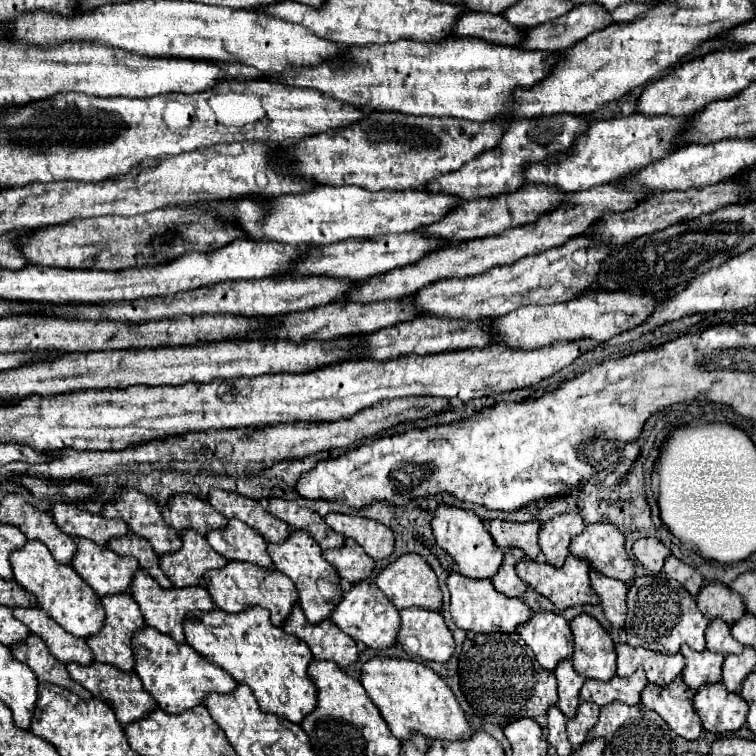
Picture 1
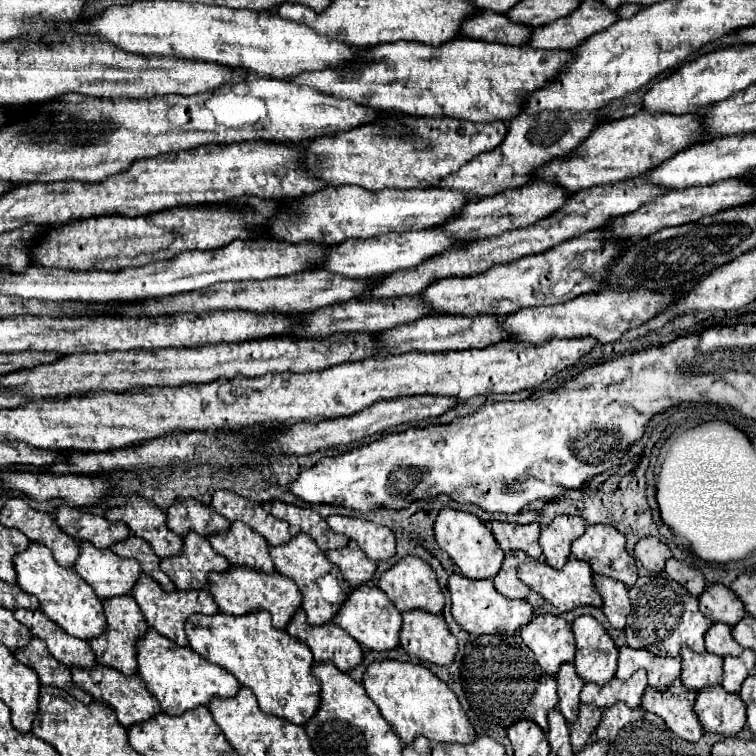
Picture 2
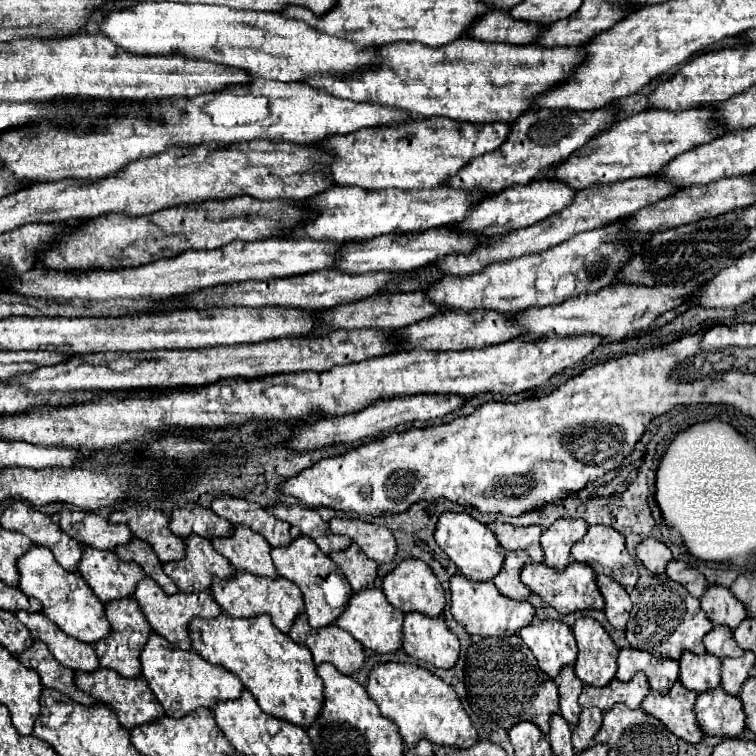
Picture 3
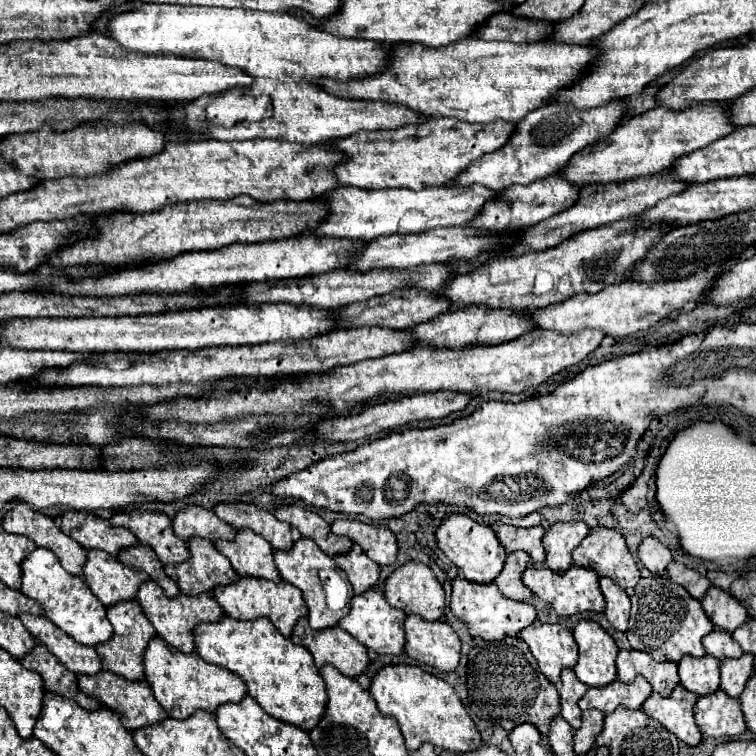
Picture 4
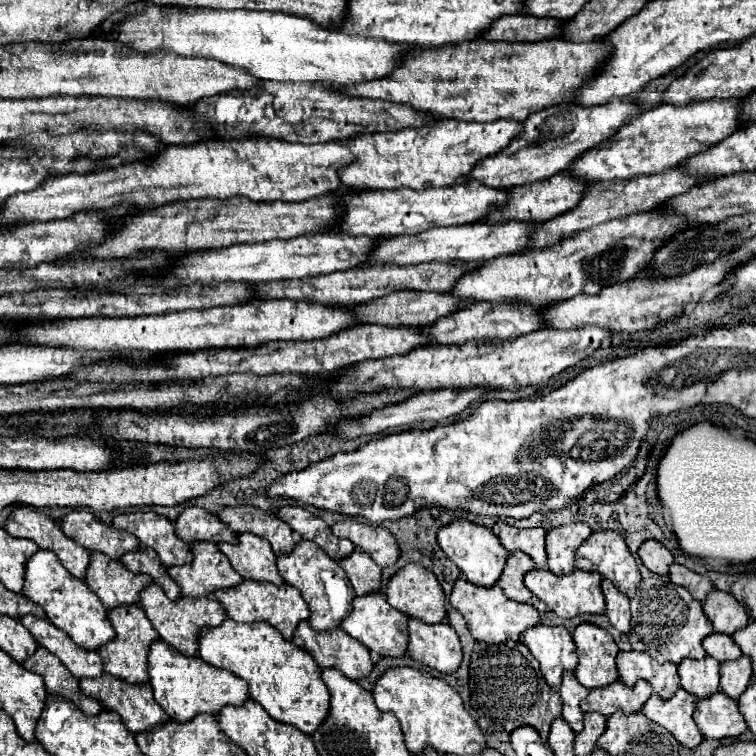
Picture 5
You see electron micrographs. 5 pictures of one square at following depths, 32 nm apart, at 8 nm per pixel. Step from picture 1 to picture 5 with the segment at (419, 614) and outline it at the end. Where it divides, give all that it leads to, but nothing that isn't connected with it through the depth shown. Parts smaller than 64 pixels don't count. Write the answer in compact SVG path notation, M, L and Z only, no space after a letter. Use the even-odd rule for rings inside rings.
M418 618L408 620L408 656L442 674L452 674L462 660L458 634L448 622L426 624Z

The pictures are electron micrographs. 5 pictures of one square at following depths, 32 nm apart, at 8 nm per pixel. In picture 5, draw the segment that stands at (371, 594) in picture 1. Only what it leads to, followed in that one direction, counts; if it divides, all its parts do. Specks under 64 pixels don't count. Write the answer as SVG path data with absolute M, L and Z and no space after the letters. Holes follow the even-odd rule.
M370 592L364 596L356 596L352 602L352 614L346 616L340 624L340 628L362 642L368 650L380 654L380 656L402 656L408 646L408 630L406 630L408 616L400 610L392 608L386 598L380 592Z

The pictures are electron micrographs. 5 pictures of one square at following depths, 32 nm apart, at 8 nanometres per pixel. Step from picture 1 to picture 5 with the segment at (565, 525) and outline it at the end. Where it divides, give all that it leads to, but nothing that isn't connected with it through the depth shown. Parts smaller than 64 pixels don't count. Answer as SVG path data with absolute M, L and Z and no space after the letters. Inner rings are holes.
M576 522L568 526L556 526L546 534L548 570L554 574L568 574L574 570L574 552L590 536L588 524Z

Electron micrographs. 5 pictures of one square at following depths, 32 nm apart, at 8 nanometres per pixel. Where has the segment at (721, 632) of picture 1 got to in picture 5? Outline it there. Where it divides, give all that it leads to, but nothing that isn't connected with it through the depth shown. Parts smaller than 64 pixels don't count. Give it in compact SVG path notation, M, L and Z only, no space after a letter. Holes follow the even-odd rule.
M708 634L704 640L702 640L702 646L706 650L708 656L716 658L718 662L726 662L726 660L736 660L742 656L740 652L740 646L732 640L732 636L724 636L724 634Z

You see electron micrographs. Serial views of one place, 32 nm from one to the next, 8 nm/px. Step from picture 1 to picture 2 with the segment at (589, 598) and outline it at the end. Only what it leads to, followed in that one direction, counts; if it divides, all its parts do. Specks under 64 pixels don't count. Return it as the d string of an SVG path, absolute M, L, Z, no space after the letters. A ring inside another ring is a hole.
M528 560L524 564L520 564L518 568L518 576L520 580L530 586L534 592L538 592L540 596L544 596L550 604L554 604L560 612L566 612L566 610L572 610L576 606L600 606L602 604L602 598L600 594L594 590L594 584L592 584L592 570L588 568L588 564L584 564L582 560L568 560L568 564L562 568L562 570L556 570L556 568L550 568L546 562L534 562L534 560Z

